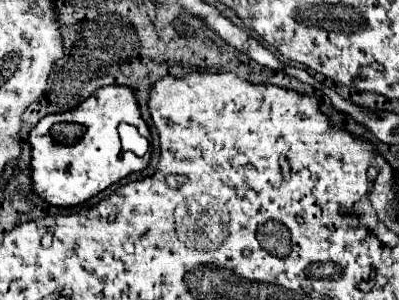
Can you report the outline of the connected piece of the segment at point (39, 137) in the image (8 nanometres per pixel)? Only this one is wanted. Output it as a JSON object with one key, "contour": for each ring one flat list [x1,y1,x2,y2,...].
{"contour":[[108,85,104,89,98,89,92,97,88,97,84,103,68,113,42,117,28,135,28,143,32,147,32,193,36,193,50,205,74,207,102,193,106,187,128,177,130,173,142,171,150,161,150,153,146,153,144,157,136,157,132,153,124,155,120,151,118,139,120,123,130,123,142,135,150,135,146,121,140,117,134,91,124,85]]}

